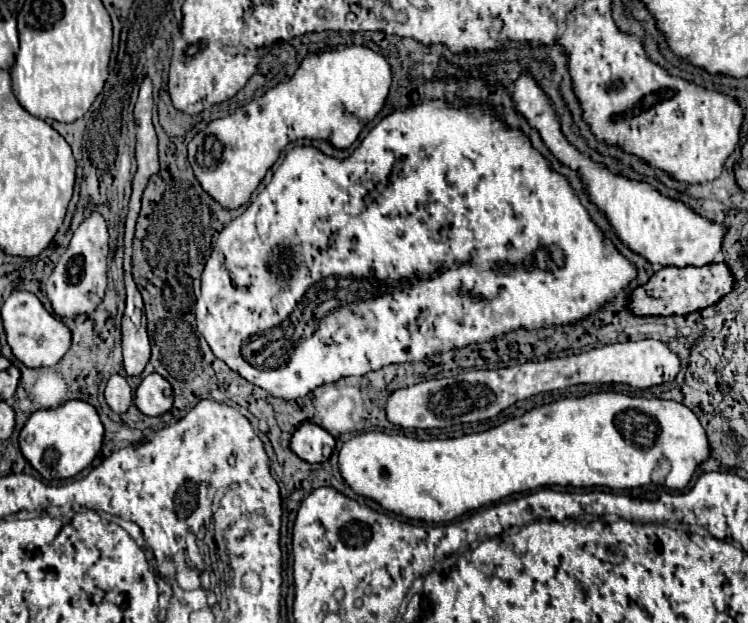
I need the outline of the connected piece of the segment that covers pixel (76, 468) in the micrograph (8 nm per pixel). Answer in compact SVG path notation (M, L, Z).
M82 400L64 402L58 408L34 412L20 430L18 442L22 456L40 472L46 480L64 480L82 472L92 464L102 446L104 426L92 404Z

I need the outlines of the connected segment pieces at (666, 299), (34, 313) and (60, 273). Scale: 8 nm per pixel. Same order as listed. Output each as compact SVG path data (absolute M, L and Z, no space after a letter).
M706 264L700 268L676 268L668 266L650 276L650 280L630 294L628 310L634 316L670 316L670 314L690 314L702 310L706 306L716 304L724 294L732 290L732 274L728 266L722 264Z
M22 290L12 292L2 306L2 320L4 320L6 340L8 346L12 348L14 358L20 360L26 368L54 366L62 360L62 356L70 348L70 330L62 324L62 320L48 314L42 302L30 292L22 292Z
M94 212L90 214L74 232L68 250L60 256L56 268L52 270L48 282L46 282L46 292L48 300L52 302L52 308L56 316L60 318L74 318L80 314L88 314L96 310L96 306L104 298L106 290L106 272L108 272L108 230L104 218Z

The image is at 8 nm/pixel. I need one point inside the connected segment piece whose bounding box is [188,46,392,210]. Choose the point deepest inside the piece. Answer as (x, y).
(333, 95)

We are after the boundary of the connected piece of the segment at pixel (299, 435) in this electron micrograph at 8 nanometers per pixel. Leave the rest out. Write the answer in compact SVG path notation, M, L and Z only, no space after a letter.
M310 422L302 424L292 434L292 440L290 440L290 450L298 458L302 458L302 460L306 460L310 464L328 460L334 446L336 446L334 438L324 428L316 426L316 424L310 424Z

